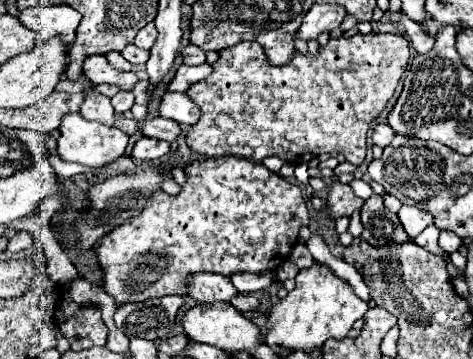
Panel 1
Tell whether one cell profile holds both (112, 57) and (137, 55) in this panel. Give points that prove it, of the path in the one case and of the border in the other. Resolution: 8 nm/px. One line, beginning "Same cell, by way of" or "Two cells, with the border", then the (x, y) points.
Two cells, with the border (121, 53), (125, 60), (128, 60), (129, 62), (131, 62), (131, 64), (134, 65)

